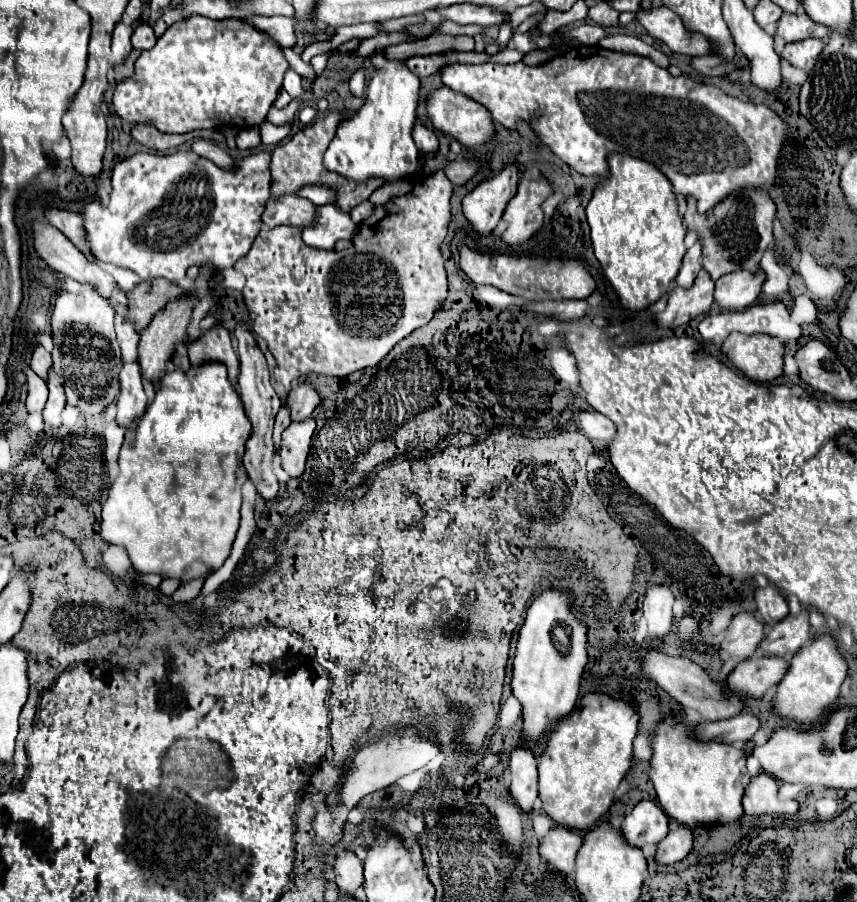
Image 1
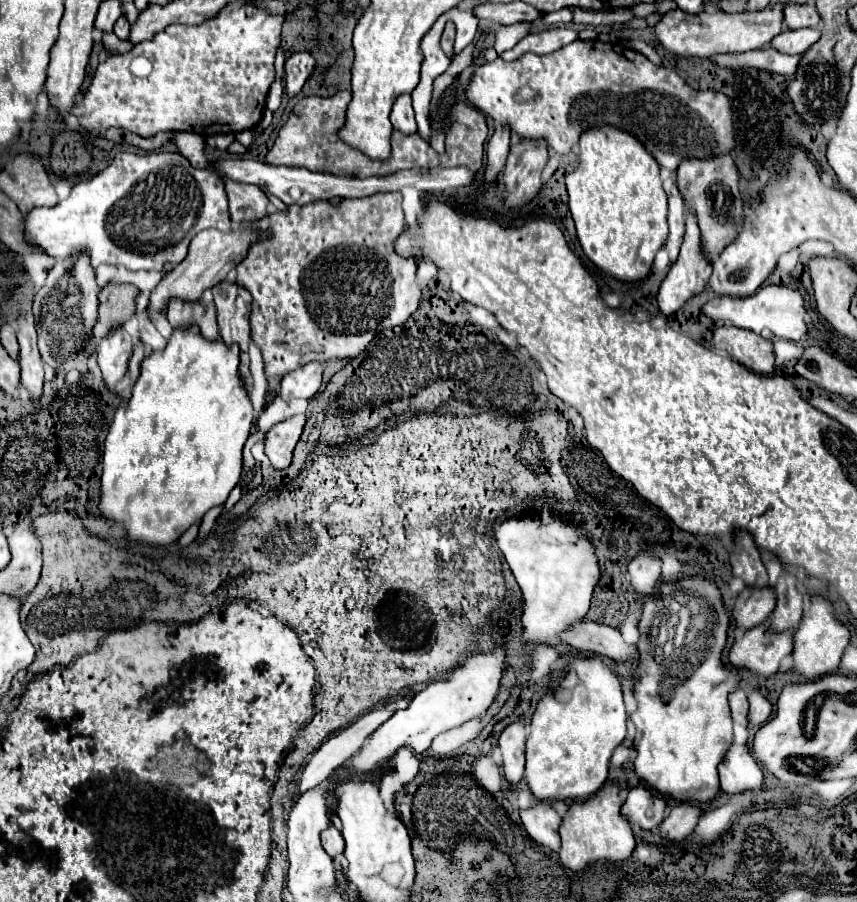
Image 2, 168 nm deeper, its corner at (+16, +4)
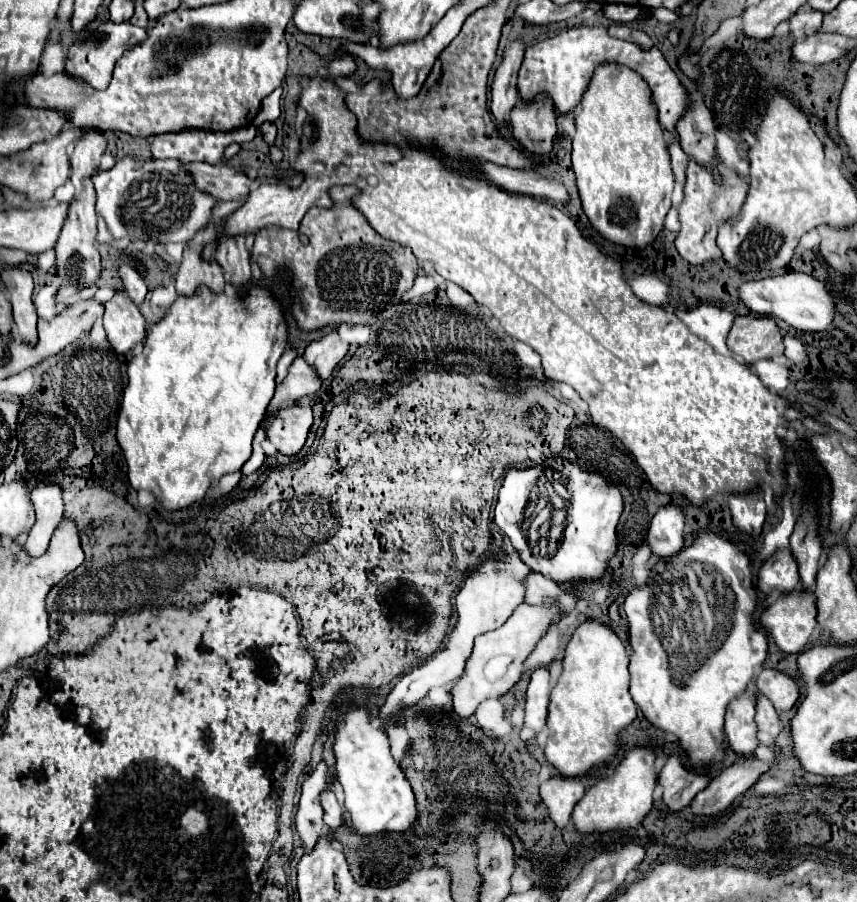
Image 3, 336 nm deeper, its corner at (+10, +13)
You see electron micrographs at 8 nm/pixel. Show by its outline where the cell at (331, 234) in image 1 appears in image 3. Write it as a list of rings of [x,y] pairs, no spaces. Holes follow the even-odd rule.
[[[248,125],[248,127],[240,127],[238,131],[228,131],[228,133],[188,129],[180,133],[156,135],[152,141],[152,149],[150,149],[152,159],[178,159],[184,163],[204,161],[204,163],[218,165],[222,161],[222,155],[228,143],[218,145],[218,149],[214,149],[214,137],[236,137],[236,133],[244,137],[244,129],[252,131],[254,127]]]

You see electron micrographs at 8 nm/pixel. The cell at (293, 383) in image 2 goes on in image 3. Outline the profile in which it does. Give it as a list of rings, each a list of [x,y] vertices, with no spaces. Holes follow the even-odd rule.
[[[332,329],[322,337],[318,337],[316,341],[312,341],[306,347],[304,357],[318,369],[320,377],[328,379],[346,353],[348,353],[348,343],[340,339],[338,329]]]

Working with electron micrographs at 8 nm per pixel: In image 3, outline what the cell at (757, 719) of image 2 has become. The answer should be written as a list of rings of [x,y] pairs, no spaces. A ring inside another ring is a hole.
[[[764,669],[756,677],[756,687],[774,703],[776,709],[782,709],[782,711],[792,709],[800,697],[800,687],[796,679],[776,669]]]

